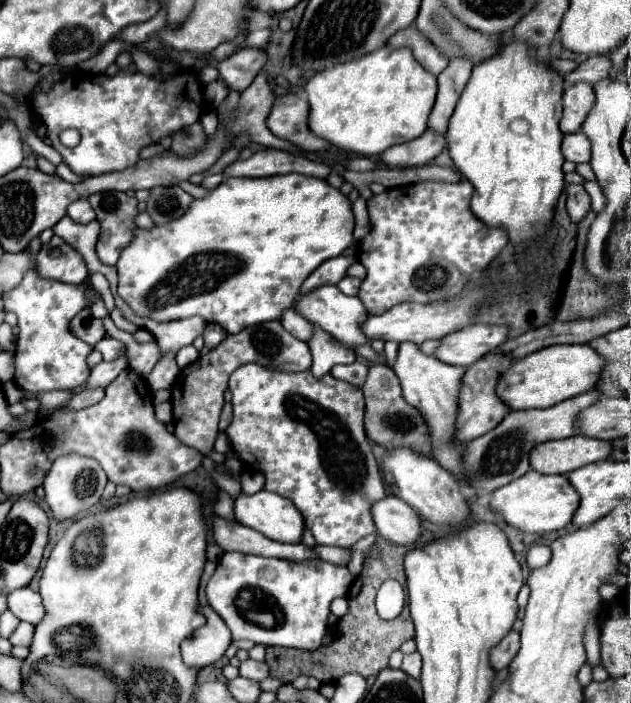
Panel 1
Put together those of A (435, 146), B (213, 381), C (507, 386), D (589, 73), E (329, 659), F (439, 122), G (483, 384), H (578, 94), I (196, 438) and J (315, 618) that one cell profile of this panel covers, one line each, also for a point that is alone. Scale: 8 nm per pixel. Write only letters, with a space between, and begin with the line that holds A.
A
B I
C
D
E
F
G
H
J

